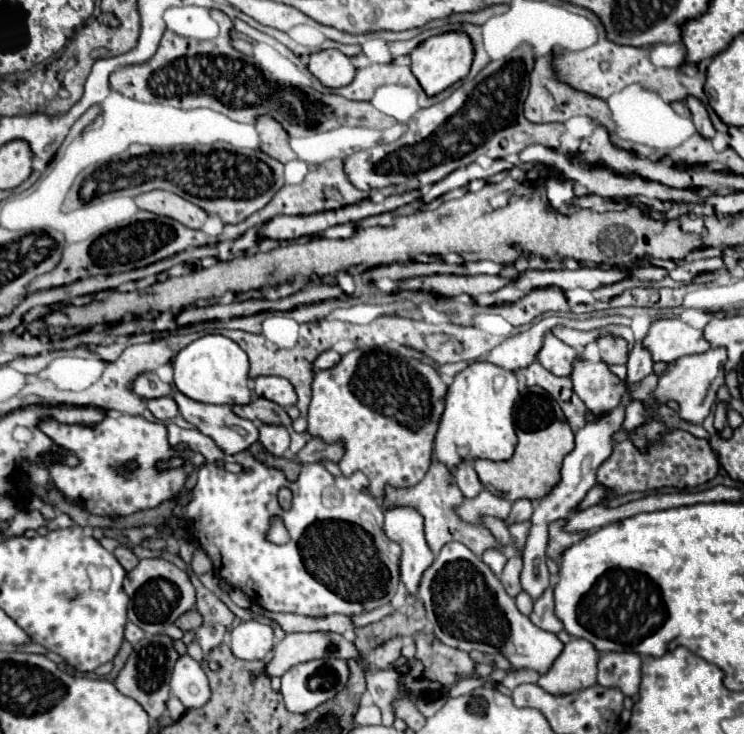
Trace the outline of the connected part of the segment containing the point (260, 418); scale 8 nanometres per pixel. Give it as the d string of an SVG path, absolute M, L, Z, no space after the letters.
M255 397L251 399L249 405L233 405L231 407L235 415L249 419L253 423L271 423L271 425L291 425L289 415L285 413L285 409L265 397Z

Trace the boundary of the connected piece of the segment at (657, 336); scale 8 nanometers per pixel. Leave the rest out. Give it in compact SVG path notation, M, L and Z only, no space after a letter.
M659 319L645 335L645 347L651 351L653 361L673 363L683 355L707 351L711 345L705 341L703 331L679 319Z

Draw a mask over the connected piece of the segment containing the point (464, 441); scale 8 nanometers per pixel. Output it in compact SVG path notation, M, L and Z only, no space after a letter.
M477 361L465 367L455 375L455 381L447 389L445 411L435 435L435 457L451 467L451 471L455 471L463 459L511 459L517 445L513 427L513 405L517 397L517 375L513 371L487 361Z

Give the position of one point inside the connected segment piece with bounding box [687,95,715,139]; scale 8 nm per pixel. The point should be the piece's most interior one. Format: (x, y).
(700, 116)

